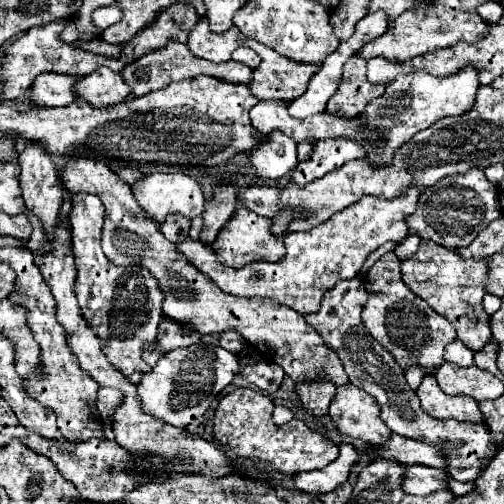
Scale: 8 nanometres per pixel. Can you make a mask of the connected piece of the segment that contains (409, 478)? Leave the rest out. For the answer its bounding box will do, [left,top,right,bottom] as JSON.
[402,466,446,496]

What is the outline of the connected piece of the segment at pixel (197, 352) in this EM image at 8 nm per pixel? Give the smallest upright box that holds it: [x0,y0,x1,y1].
[138,344,238,428]

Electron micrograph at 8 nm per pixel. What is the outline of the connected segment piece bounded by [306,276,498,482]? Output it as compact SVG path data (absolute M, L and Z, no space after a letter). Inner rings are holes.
M360 276L352 280L340 280L334 288L330 288L324 294L324 298L342 298L342 300L324 302L324 306L318 312L306 316L306 322L310 322L316 328L316 332L324 338L326 346L338 354L350 382L368 392L378 402L386 426L390 426L392 432L400 436L438 446L440 454L446 458L446 470L452 478L460 482L476 480L482 460L486 460L488 464L492 456L496 456L498 448L484 440L482 424L466 424L460 420L436 420L422 410L416 392L408 386L404 378L404 370L396 364L394 356L366 332L360 320L362 306L366 304L368 298Z

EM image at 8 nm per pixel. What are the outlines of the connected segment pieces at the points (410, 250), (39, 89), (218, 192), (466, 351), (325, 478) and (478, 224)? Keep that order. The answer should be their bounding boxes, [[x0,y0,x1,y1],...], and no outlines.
[[396,234,420,258],[32,74,78,108],[200,182,236,244],[444,340,474,366],[294,444,360,494],[410,168,502,248]]

